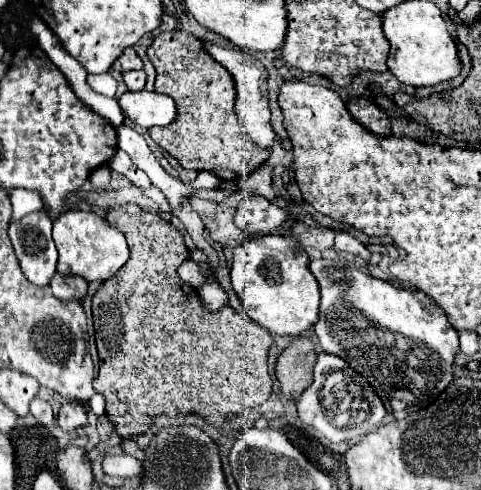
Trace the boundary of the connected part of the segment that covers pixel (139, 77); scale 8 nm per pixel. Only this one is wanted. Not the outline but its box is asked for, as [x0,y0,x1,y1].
[122,70,146,90]

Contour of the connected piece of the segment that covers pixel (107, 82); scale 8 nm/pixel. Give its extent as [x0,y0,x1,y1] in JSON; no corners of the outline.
[86,72,116,98]

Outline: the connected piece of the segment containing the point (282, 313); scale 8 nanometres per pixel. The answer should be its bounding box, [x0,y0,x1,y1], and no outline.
[230,234,320,336]

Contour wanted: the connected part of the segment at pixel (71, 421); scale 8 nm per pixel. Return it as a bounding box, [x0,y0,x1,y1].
[58,402,88,432]

